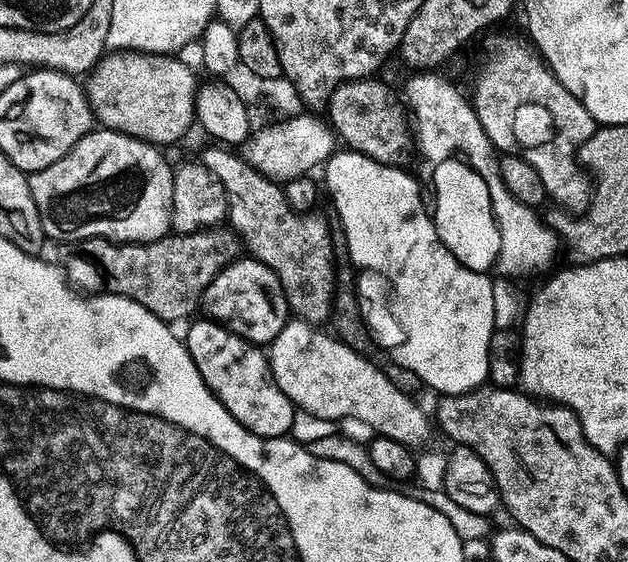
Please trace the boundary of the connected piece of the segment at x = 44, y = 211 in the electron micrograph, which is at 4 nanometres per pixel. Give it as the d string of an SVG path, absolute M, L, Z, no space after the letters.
M93 128L64 157L50 167L28 174L30 195L34 195L34 207L40 216L39 228L56 241L83 243L92 237L104 237L108 241L157 241L169 236L172 229L172 175L173 166L165 159L157 146L119 133L117 129Z

